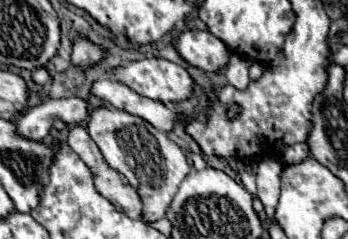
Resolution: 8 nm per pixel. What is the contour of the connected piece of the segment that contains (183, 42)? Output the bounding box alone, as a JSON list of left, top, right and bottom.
[175,31,231,71]

